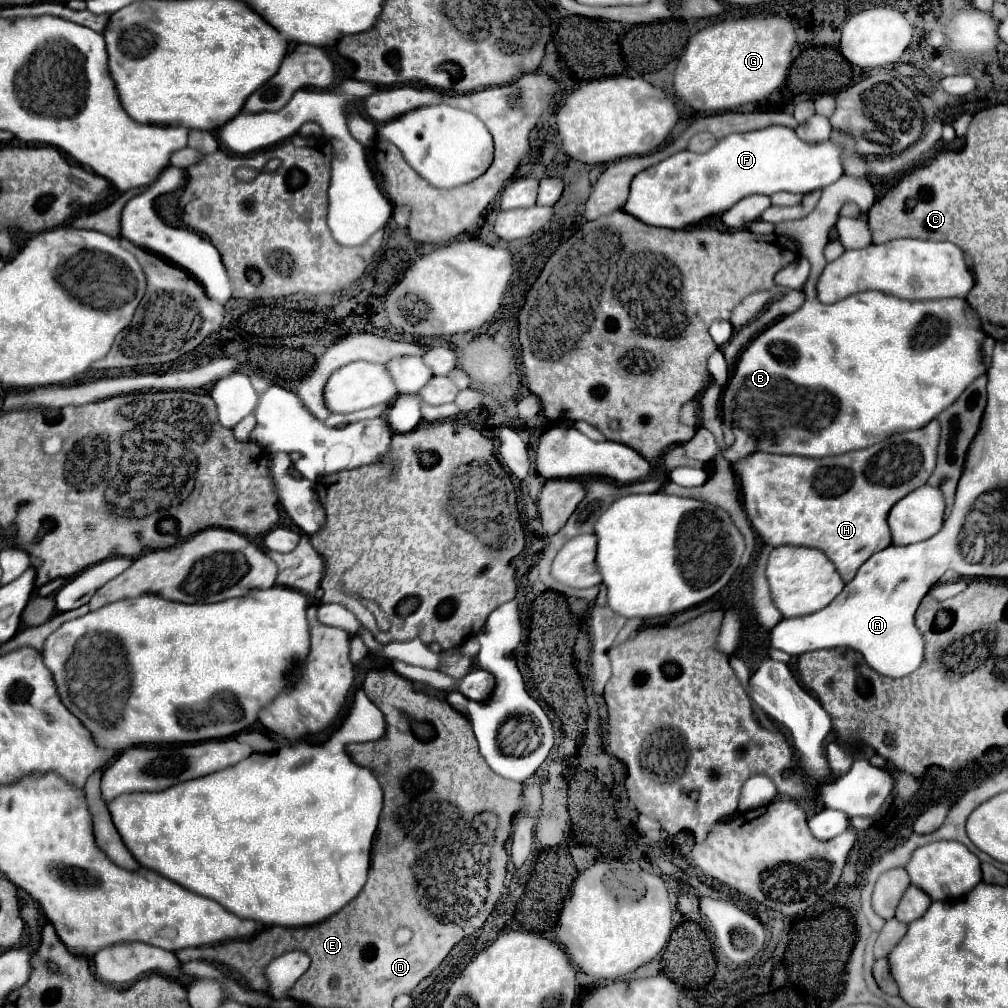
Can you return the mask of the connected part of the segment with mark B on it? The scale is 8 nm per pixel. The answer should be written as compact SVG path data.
M808 278L806 286L804 286L806 302L802 304L802 308L798 308L796 312L784 316L782 320L778 320L770 328L766 328L740 354L736 370L734 370L734 374L732 374L728 386L724 388L724 394L722 394L722 418L724 418L724 424L732 426L734 436L736 436L736 442L724 452L724 456L730 462L738 462L740 458L746 458L752 452L774 452L774 454L796 454L796 456L824 458L824 456L838 456L838 454L850 452L850 450L868 448L868 446L892 436L894 432L918 430L920 426L926 426L944 408L952 406L952 402L956 402L960 398L960 394L976 378L980 378L988 370L986 364L984 364L984 356L982 356L982 344L986 340L986 334L982 332L980 318L976 316L976 312L970 308L970 304L964 298L912 300L910 302L910 300L904 300L904 298L898 298L898 296L892 296L892 294L886 294L886 292L870 290L870 292L854 294L854 296L844 298L844 300L834 302L834 304L822 304L816 298L814 286L816 286L816 282L812 278Z

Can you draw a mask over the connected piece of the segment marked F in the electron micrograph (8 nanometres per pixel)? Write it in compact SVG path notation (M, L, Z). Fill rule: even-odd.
M768 126L754 132L744 134L730 134L722 138L712 150L706 154L694 154L694 152L678 152L660 164L640 172L630 186L630 198L624 206L624 210L644 224L650 226L662 226L662 228L686 228L690 224L700 222L706 216L726 212L732 208L738 200L750 194L774 194L774 192L800 192L808 194L818 188L826 188L834 184L844 174L842 166L842 146L828 142L804 142L798 138L798 134L792 128L786 126Z

